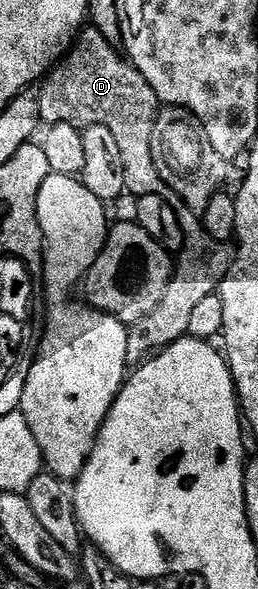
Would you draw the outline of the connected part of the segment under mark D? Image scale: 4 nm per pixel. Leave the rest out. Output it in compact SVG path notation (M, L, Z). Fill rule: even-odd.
M89 26L80 33L73 47L44 77L37 92L37 101L39 114L46 125L76 124L82 129L107 126L123 158L126 193L130 197L133 195L133 198L163 198L167 206L175 210L175 218L179 218L179 226L185 235L185 247L176 257L167 294L163 294L163 302L159 302L151 314L128 325L127 354L130 361L144 361L189 335L191 313L197 309L202 298L214 295L220 289L223 278L233 265L234 249L228 243L211 238L202 217L192 212L187 202L183 202L183 198L179 198L179 194L175 194L175 190L171 190L167 182L159 178L159 170L155 170L155 162L151 158L151 130L155 130L159 111L155 90L151 90L147 78L143 78L137 67L122 55L118 45L107 42L97 28Z

